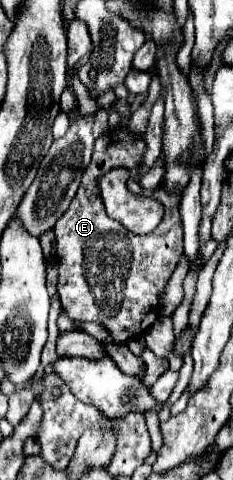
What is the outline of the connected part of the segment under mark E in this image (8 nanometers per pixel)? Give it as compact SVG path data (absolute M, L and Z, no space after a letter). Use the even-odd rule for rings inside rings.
M111 128L103 132L95 140L95 150L93 150L93 160L87 166L89 170L83 172L81 186L65 210L65 214L57 220L55 224L55 236L57 236L57 264L59 264L59 298L63 304L63 310L69 318L85 320L85 322L97 322L103 324L115 340L127 342L131 338L139 338L159 316L159 296L163 288L167 286L171 274L175 272L181 256L183 256L183 226L181 226L181 216L179 216L179 202L171 194L161 194L161 190L145 190L141 188L138 179L137 158L141 158L141 150L145 150L145 144L141 142L139 134L129 132L127 128ZM111 168L129 168L133 180L139 185L140 191L144 195L155 193L155 200L159 200L165 208L165 216L161 224L155 228L155 232L147 236L139 236L139 240L127 240L127 232L123 228L117 230L117 224L105 226L107 216L103 210L101 198L97 198L97 190L93 190L93 180L111 170Z

